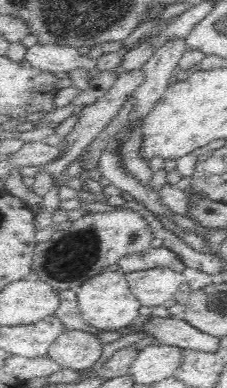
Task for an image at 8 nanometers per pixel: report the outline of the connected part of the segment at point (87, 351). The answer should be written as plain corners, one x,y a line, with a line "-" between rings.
65,330
48,349
48,356
61,367
87,370
99,361
104,343
95,334
81,330

